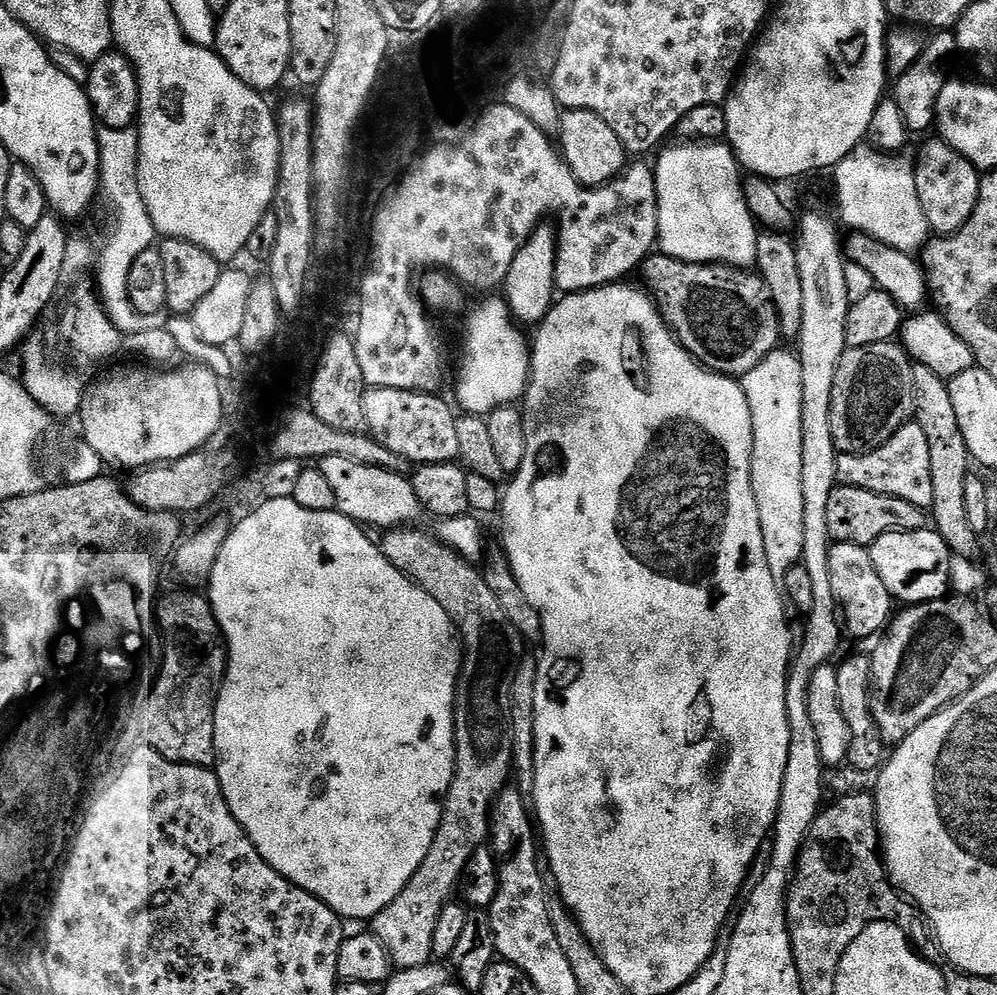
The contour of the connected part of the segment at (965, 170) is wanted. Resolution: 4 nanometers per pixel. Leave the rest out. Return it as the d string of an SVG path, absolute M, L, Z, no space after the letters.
M933 138L914 160L918 202L922 202L922 214L926 214L929 229L936 236L953 236L974 214L974 206L980 197L981 173L951 148L945 140Z

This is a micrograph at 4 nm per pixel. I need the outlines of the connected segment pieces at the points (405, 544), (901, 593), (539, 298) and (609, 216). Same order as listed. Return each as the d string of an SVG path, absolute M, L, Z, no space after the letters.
M405 526L389 528L383 536L384 557L444 607L446 614L450 614L457 633L462 637L460 680L456 683L456 776L444 797L444 817L414 878L406 882L402 894L398 894L398 898L394 898L390 906L386 906L370 921L372 935L377 936L382 946L386 946L393 965L401 969L422 966L433 959L434 930L438 927L438 918L453 899L452 891L455 888L457 891L458 885L463 881L470 858L474 858L479 848L485 847L490 836L492 807L496 797L509 787L510 777L514 772L511 754L511 682L521 657L525 655L526 641L512 625L506 610L502 610L494 590L488 585L488 576L481 569L480 573L473 561L465 560L449 544L443 544L439 535L432 533L431 536L430 533L423 532L420 526Z
M925 526L913 532L891 532L882 534L870 545L870 564L886 582L886 590L893 601L901 605L929 604L932 600L943 600L952 588L952 562L954 553L939 532Z
M541 223L518 250L502 285L502 298L508 303L513 320L521 326L539 326L547 318L558 296L555 280L557 229L547 223Z
M629 163L624 171L620 173L609 182L609 184L602 184L598 188L592 188L592 289L607 287L609 284L614 284L628 278L632 271L639 269L644 261L649 256L653 255L654 249L657 247L659 234L659 204L658 204L658 190L656 189L656 173L653 165Z

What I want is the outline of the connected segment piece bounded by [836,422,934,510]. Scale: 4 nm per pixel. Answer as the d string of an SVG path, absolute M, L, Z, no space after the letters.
M915 422L903 424L878 450L869 452L842 452L836 457L838 462L837 485L845 484L874 494L886 494L902 498L925 510L931 509L934 502L934 481L930 478L930 446L926 443L926 433Z

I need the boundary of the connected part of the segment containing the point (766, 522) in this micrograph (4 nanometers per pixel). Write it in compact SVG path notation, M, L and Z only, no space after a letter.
M777 346L770 354L766 354L766 358L762 358L762 362L758 362L758 366L754 366L754 370L750 370L742 377L744 385L744 393L750 402L750 414L752 415L752 425L754 426L754 450L752 451L752 489L754 490L754 498L758 502L758 518L762 526L762 538L766 546L766 562L770 566L770 570L778 578L788 575L789 570L797 567L804 559L804 535L802 534L802 434L798 429L802 426L802 382L800 381L800 373L797 365L788 357L788 352L784 346Z

